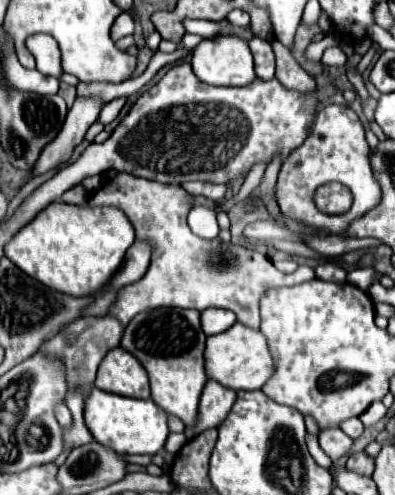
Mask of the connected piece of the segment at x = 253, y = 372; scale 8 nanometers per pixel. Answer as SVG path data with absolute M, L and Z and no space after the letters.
M234 323L232 329L206 339L204 365L206 365L206 375L210 379L214 379L220 385L230 387L234 391L260 389L274 371L274 361L272 361L268 343L264 341L264 335L242 323Z

